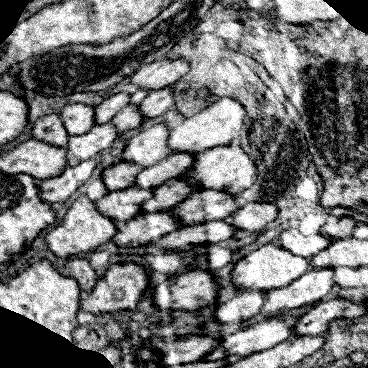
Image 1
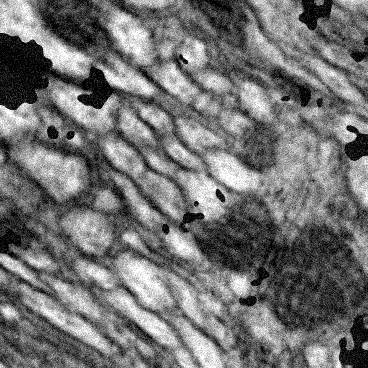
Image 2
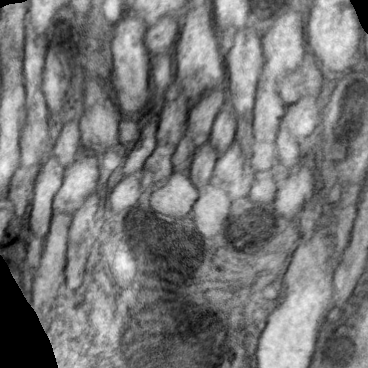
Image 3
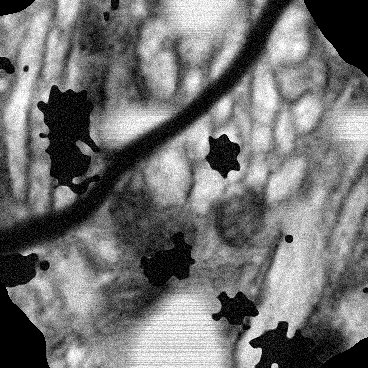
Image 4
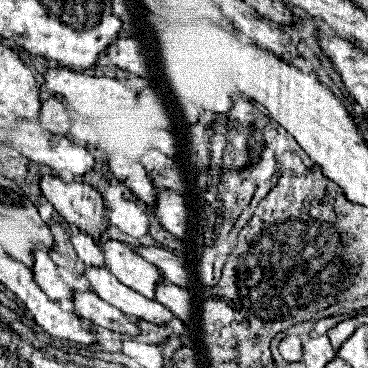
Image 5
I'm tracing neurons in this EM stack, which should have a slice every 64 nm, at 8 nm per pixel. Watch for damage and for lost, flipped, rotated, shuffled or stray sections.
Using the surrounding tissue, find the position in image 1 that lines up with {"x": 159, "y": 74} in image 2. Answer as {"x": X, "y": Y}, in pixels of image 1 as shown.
{"x": 71, "y": 155}

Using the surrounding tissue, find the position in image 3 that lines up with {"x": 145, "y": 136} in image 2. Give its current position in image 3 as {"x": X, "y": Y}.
{"x": 196, "y": 141}

